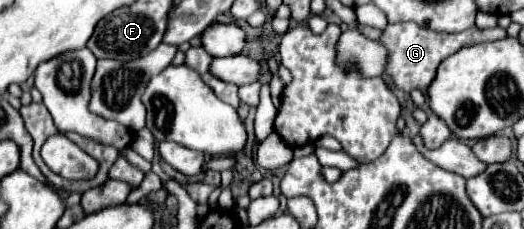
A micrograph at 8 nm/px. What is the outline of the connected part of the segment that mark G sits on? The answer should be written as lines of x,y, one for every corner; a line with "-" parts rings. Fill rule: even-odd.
388,24
382,30
380,42
388,50
386,74
390,76
392,84
406,94
410,94
412,90
420,90
428,98
428,86
434,80
436,68
444,58
452,56
462,46
470,46
470,44
478,44
478,42
494,42
494,40
502,40
502,38
506,38
506,30
500,26
488,28
488,30
472,28
472,30
464,30
460,34
438,34
438,32
420,28
416,24

